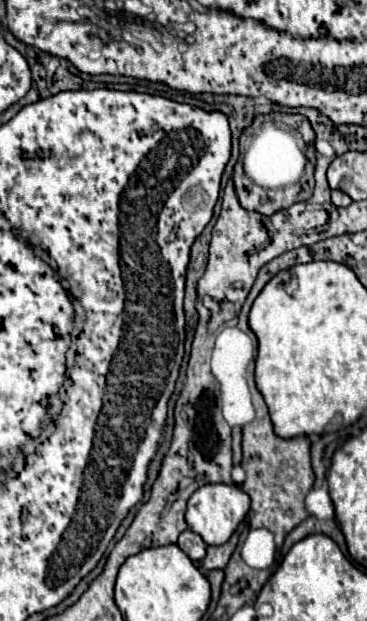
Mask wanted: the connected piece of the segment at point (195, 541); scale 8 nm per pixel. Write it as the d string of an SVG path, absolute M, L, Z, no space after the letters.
M186 529L180 539L178 539L178 547L192 559L192 561L200 561L206 555L206 543L202 541L200 535L196 535L194 531Z

